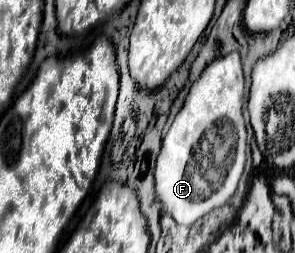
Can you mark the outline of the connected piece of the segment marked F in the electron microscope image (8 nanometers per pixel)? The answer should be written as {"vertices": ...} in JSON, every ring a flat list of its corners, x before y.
{"vertices":[[228,53,208,63,196,85,192,85,186,95,184,107,162,141,154,171,156,201,178,225,192,225,208,211,226,205,234,195,246,163,248,133,242,105,244,71,238,53]]}

